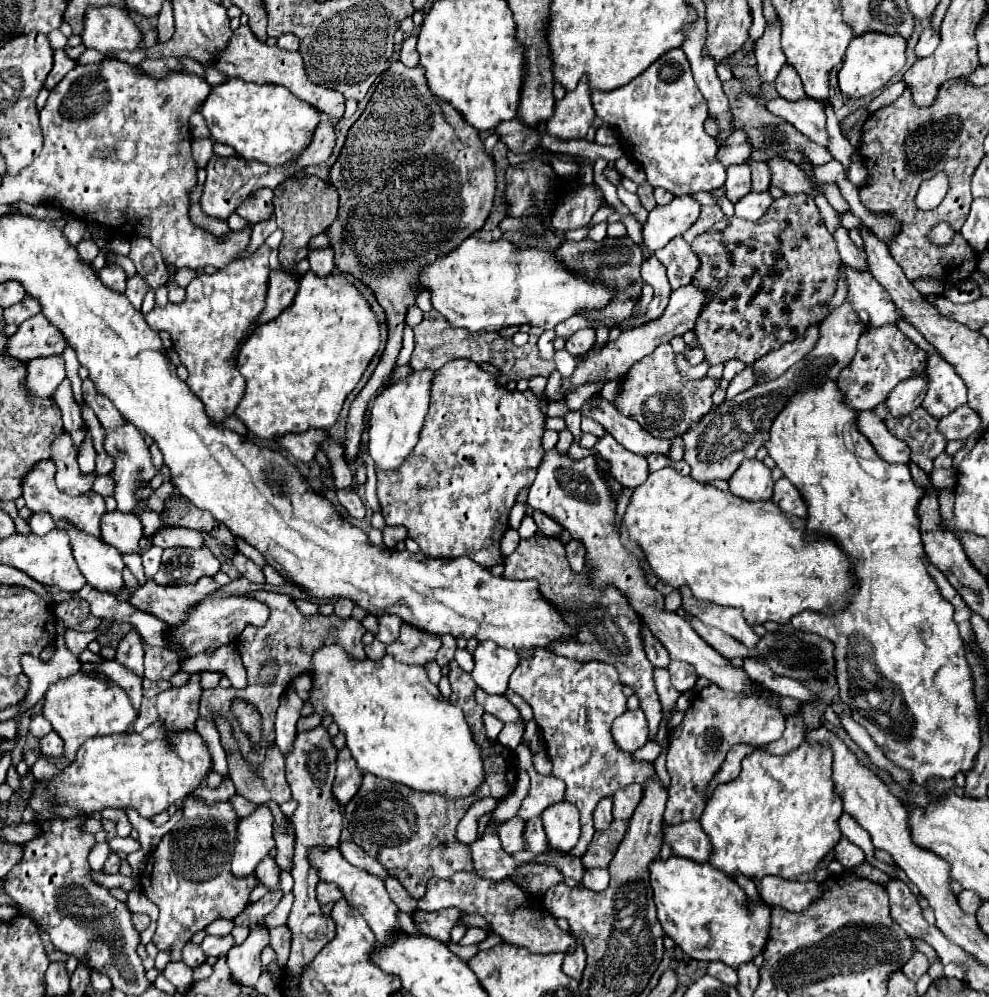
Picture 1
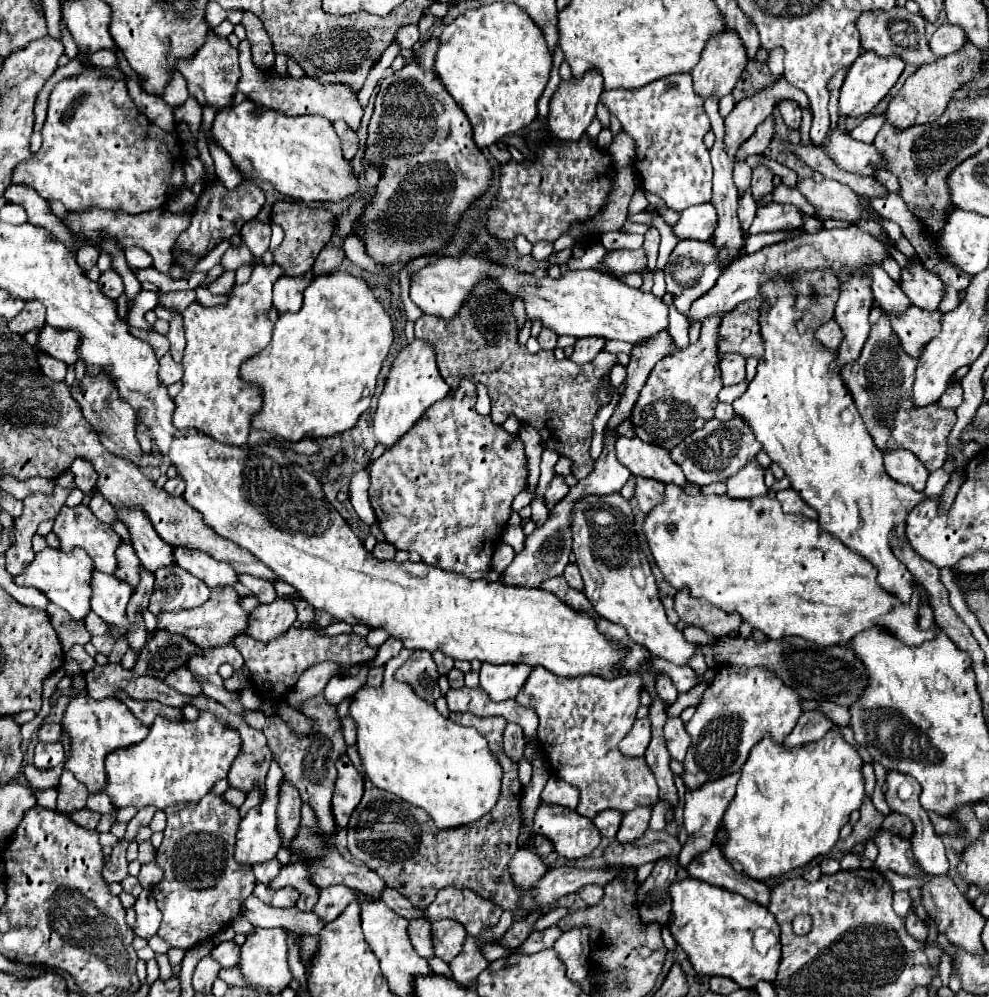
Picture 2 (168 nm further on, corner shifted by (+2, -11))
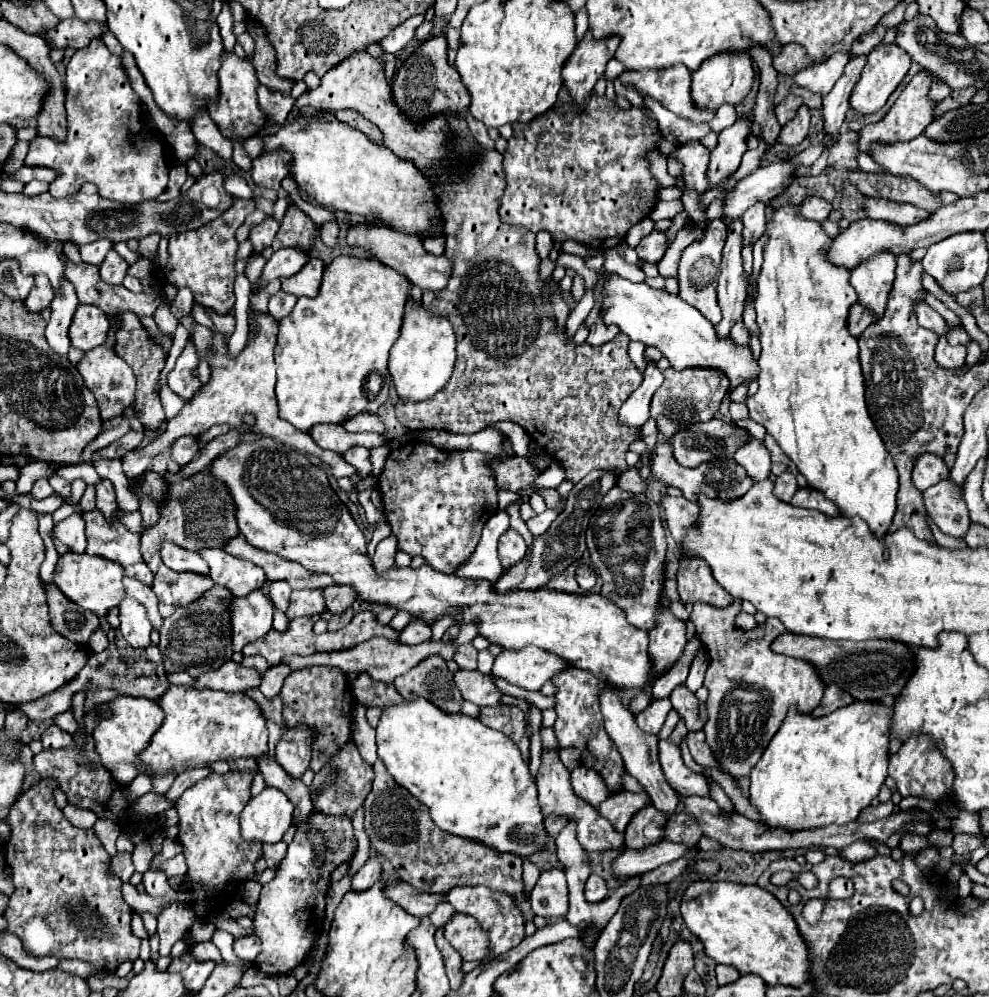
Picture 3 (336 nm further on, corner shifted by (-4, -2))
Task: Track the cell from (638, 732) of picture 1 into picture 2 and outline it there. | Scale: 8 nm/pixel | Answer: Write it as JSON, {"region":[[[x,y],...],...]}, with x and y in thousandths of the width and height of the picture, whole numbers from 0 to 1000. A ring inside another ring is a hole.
{"region":[[[643,721],[639,733],[627,743],[627,753],[635,759],[649,759],[657,745],[657,721]]]}

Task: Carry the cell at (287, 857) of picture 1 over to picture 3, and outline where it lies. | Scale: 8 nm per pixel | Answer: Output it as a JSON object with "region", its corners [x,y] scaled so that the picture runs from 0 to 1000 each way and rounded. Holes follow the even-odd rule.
{"region":[[[301,728],[301,730],[287,732],[279,748],[279,764],[297,782],[303,782],[305,776],[311,772],[313,742],[315,742],[313,732],[309,728]]]}

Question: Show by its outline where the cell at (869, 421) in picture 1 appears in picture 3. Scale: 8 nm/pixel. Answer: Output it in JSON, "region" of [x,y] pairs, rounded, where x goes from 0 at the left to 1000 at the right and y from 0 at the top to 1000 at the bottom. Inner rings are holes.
{"region":[[[932,455],[924,459],[924,467],[922,467],[922,485],[934,493],[936,489],[948,485],[950,481],[954,481],[961,475],[961,471],[957,469],[954,461],[944,457],[944,455]]]}

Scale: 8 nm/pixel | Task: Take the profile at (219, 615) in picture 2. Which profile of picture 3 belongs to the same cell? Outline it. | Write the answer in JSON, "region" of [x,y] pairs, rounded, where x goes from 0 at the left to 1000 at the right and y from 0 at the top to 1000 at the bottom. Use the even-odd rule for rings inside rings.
{"region":[[[263,592],[247,600],[233,600],[231,614],[237,654],[245,654],[251,644],[265,640],[275,630],[275,606]]]}

